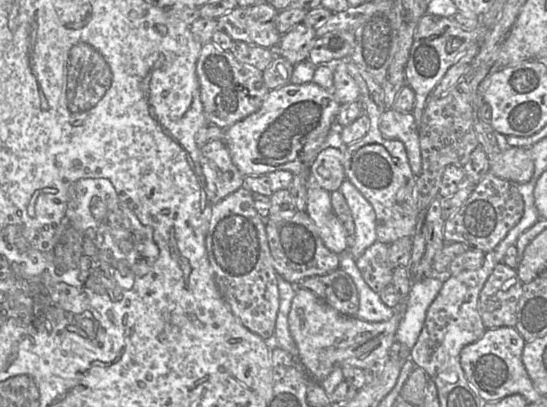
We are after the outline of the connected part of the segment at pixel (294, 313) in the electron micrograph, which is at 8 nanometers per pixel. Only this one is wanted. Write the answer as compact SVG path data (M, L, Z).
M297 287L288 314L289 331L298 350L297 359L315 381L321 382L338 367L365 369L378 359L388 358L406 310L406 299L404 297L394 308L394 315L389 321L367 322L356 316L342 315L312 291Z

